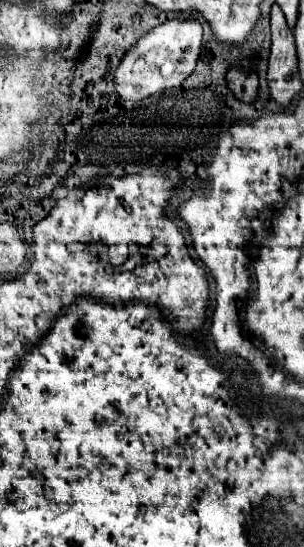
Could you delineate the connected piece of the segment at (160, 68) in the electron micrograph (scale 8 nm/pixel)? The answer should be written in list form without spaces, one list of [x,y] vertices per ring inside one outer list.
[[[169,20],[143,34],[123,56],[113,74],[115,92],[123,100],[143,100],[163,90],[181,86],[181,82],[195,70],[201,52],[203,28],[197,20]]]

